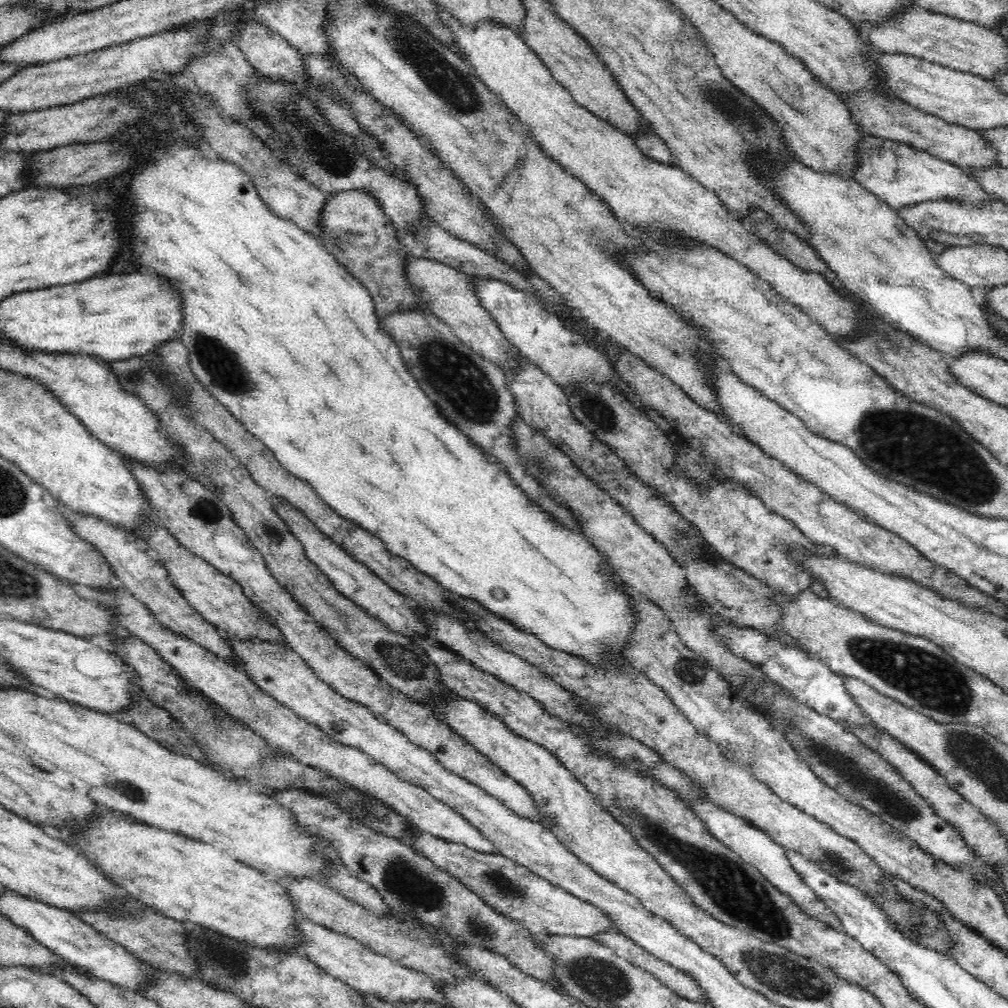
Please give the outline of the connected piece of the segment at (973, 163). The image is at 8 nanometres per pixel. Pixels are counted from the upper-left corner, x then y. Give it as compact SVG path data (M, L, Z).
M860 91L854 95L840 95L840 99L850 109L853 120L860 125L860 131L866 135L900 141L931 156L950 161L961 169L997 166L997 150L974 129L952 124L943 118L922 112L900 99L887 98L884 94Z

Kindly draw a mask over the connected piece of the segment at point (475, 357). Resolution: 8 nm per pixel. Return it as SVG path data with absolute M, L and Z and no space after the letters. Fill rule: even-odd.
M408 310L387 315L386 330L394 336L394 340L398 340L402 359L428 399L438 404L442 416L466 433L475 445L500 461L514 482L546 512L553 514L557 521L569 526L570 530L577 528L576 514L570 513L568 506L561 505L544 484L541 488L536 479L526 475L525 467L518 461L516 434L512 431L512 426L520 416L517 414L514 395L505 381L505 370L474 352L454 334L449 324L442 322L429 311Z

